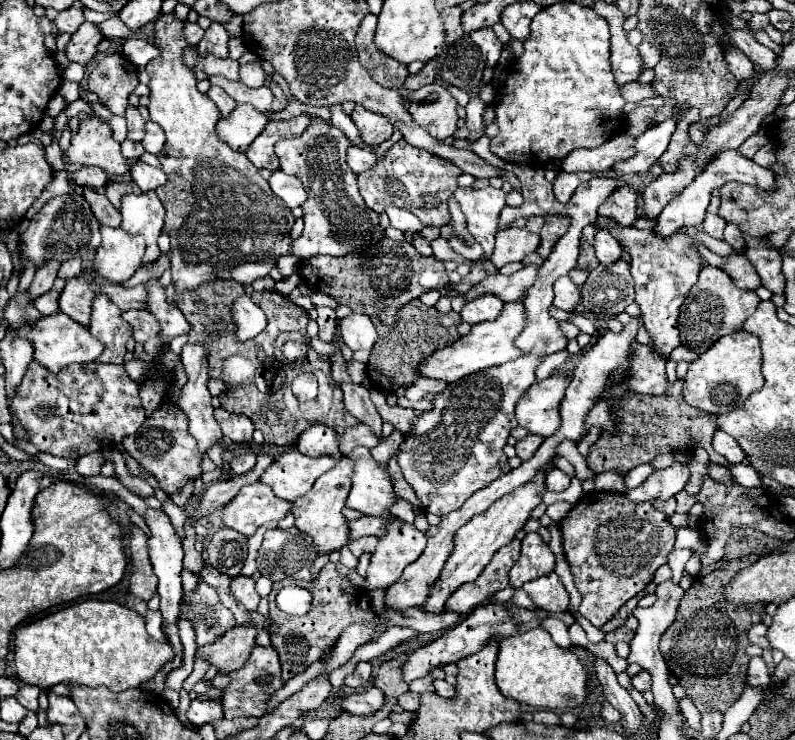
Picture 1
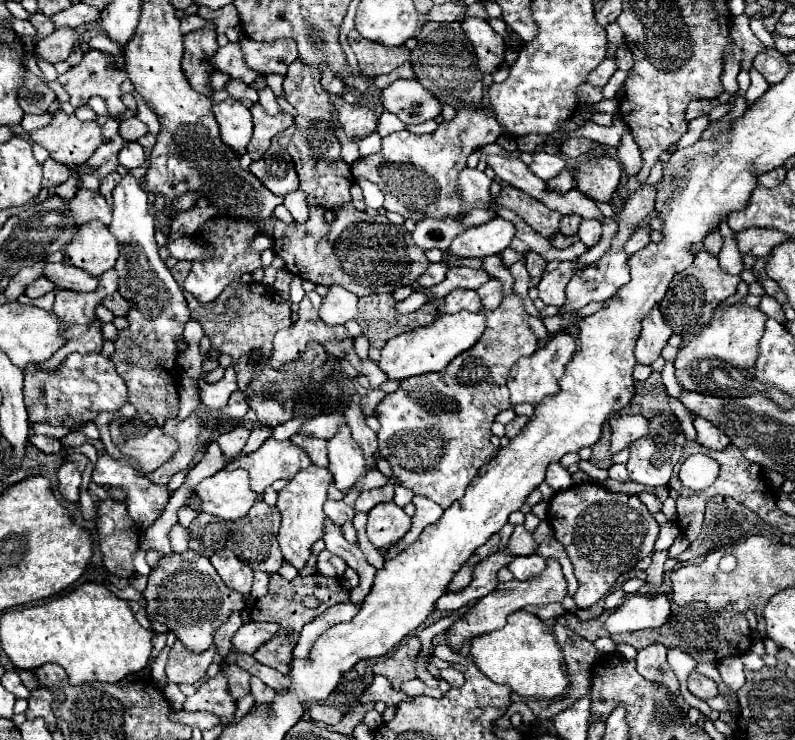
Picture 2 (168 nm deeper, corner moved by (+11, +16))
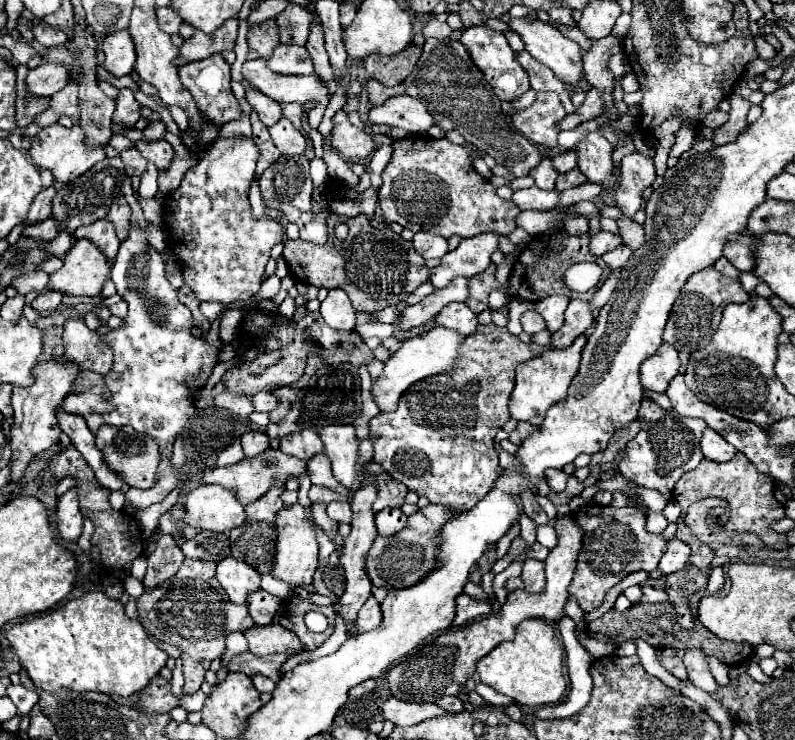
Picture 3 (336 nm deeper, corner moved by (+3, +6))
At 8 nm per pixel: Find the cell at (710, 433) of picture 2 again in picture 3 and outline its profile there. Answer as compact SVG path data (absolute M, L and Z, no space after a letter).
M706 428L704 434L702 434L702 452L704 452L704 458L708 460L714 460L714 462L728 462L734 458L736 454L736 448L730 446L718 432L714 432L712 428Z

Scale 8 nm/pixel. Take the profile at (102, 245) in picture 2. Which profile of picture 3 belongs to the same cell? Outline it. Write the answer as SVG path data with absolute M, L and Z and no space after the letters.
M76 240L64 258L64 266L58 272L50 274L48 288L70 296L98 296L104 282L110 280L110 268L112 264L108 264L108 258L104 258L92 240Z

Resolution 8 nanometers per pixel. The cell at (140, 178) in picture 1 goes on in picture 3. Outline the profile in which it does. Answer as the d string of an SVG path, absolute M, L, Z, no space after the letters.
M130 148L130 150L120 152L120 158L126 164L126 174L128 176L142 176L144 174L148 160L136 148Z

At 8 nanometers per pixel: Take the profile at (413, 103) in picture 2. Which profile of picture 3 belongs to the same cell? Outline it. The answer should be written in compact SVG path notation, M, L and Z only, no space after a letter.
M408 94L392 96L384 104L372 108L368 120L372 124L388 124L404 128L410 134L426 132L430 126L434 126L434 118L432 114L428 114L426 106Z

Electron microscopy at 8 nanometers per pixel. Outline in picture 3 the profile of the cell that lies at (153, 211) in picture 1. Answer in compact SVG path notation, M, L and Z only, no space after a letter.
M132 224L128 238L120 244L120 250L118 250L114 266L112 266L112 282L116 284L118 294L128 302L128 308L130 308L128 316L124 318L122 328L110 330L106 336L102 336L102 340L106 344L110 344L114 350L114 366L106 374L106 384L108 384L108 390L112 392L112 402L118 408L114 412L106 412L106 414L88 414L88 416L84 416L84 420L92 434L96 434L96 430L102 424L112 424L112 426L128 424L136 432L146 432L160 444L160 452L164 458L164 456L172 454L172 444L174 444L176 434L180 434L184 430L186 422L196 414L194 396L196 396L198 388L202 388L206 384L206 380L210 378L212 368L218 360L218 348L206 344L202 338L196 338L192 334L192 328L194 328L192 314L178 300L176 290L172 288L170 280L166 278L164 260L148 244L146 234L148 234L148 226L142 228L138 224Z

